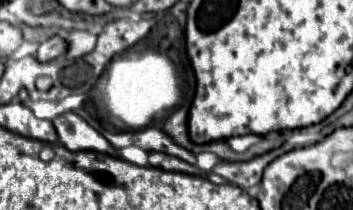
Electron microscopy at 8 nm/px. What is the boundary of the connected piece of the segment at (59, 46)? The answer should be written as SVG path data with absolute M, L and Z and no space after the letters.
M53 36L49 38L47 42L43 42L37 50L37 60L39 62L49 62L49 60L55 60L59 56L63 56L65 52L69 50L69 44L63 36Z

